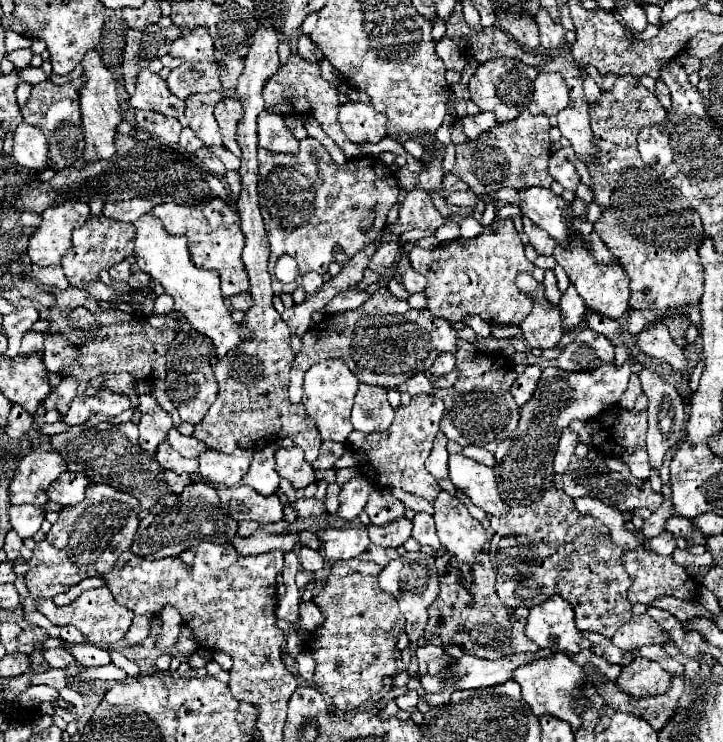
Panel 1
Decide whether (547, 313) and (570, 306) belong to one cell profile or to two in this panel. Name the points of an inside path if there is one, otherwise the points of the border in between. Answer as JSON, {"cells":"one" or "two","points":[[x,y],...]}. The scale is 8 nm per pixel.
{"cells":"two","points":[[558,305],[561,312],[561,317],[563,318],[563,325],[566,326],[566,328],[569,331]]}

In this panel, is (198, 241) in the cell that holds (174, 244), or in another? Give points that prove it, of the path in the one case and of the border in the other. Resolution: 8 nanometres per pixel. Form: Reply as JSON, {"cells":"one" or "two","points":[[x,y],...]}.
{"cells":"two","points":[[161,220],[164,228],[169,233],[187,237],[191,259],[194,260],[195,265],[203,269]]}

